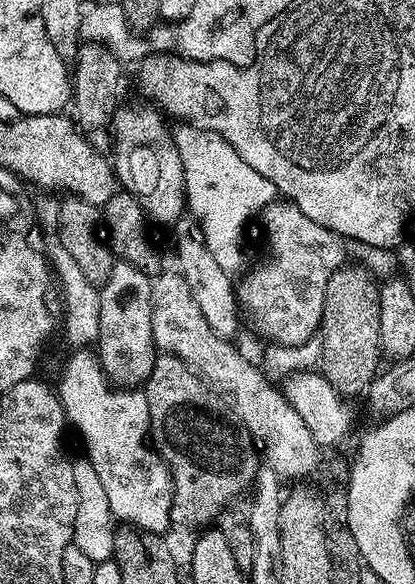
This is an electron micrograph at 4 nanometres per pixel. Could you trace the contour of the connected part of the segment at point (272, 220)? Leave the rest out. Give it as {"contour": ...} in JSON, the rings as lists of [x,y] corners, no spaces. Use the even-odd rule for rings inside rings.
{"contour":[[[290,202],[268,204],[261,213],[262,220],[263,232],[267,235],[267,261],[257,265],[251,273],[248,271],[240,284],[238,281],[238,307],[245,313],[246,319],[248,316],[255,323],[256,330],[261,335],[268,336],[271,342],[288,346],[306,344],[314,337],[311,336],[314,332],[316,335],[320,331],[325,306],[325,286],[331,275],[348,263],[348,245],[344,237],[339,236],[331,228],[313,222],[313,218],[305,218],[305,214],[301,214],[301,210],[297,210],[297,206]]]}

